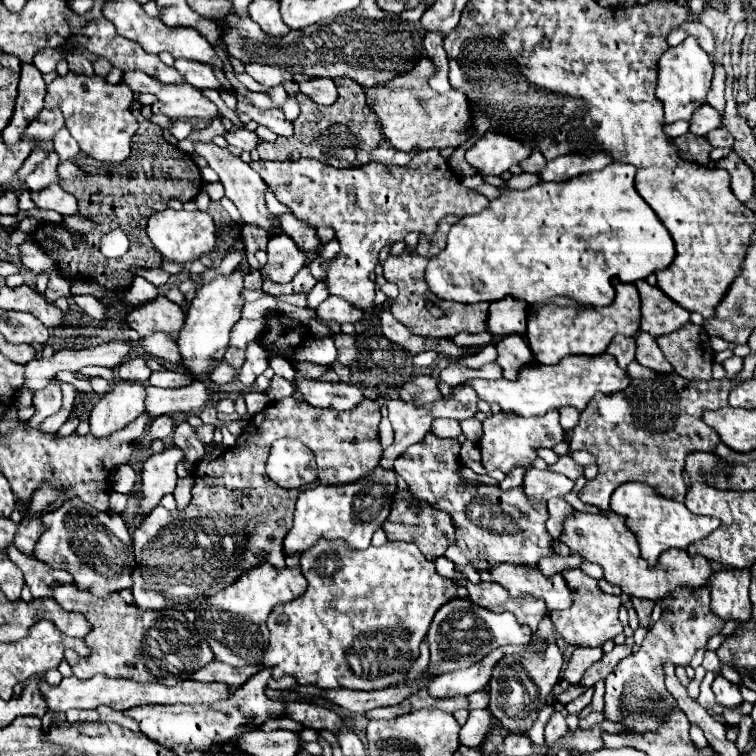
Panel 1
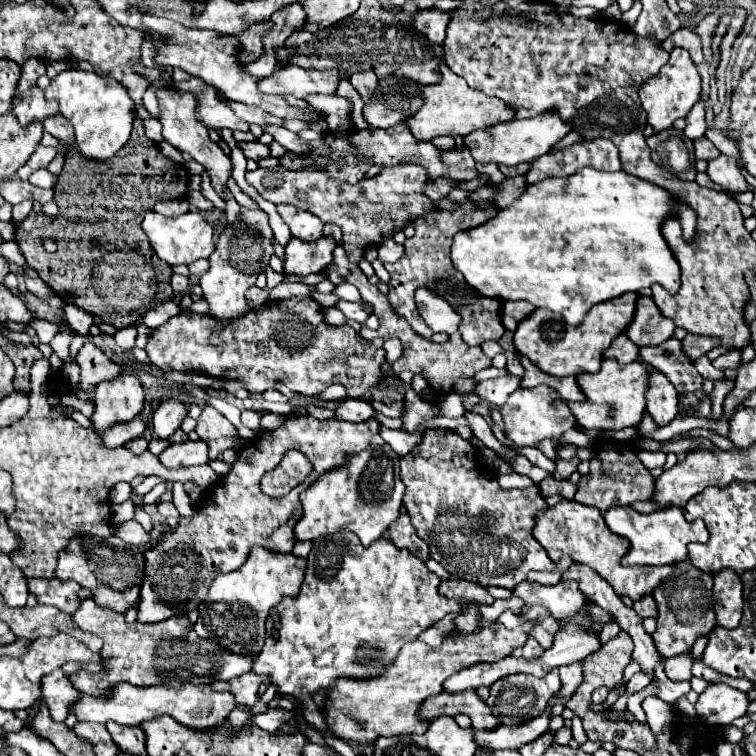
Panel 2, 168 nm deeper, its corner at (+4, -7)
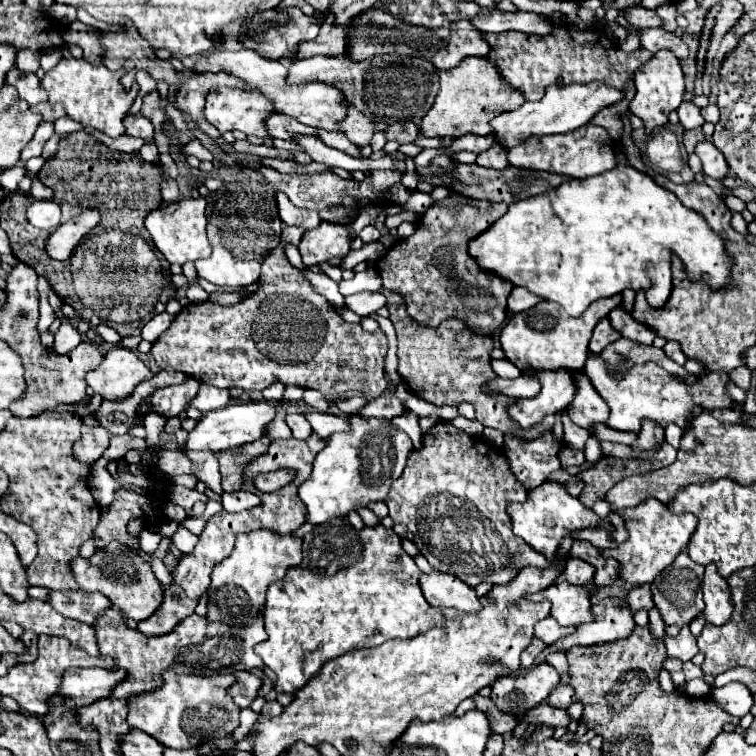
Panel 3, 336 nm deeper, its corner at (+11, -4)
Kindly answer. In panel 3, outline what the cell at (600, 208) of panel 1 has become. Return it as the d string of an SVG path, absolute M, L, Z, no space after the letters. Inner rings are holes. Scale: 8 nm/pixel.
M617 164L613 170L591 178L575 178L547 194L513 202L505 216L469 242L469 254L483 270L491 270L515 286L525 286L533 294L561 304L571 316L581 316L591 302L621 294L627 288L635 292L643 290L649 306L661 308L673 290L673 254L681 258L691 282L707 276L705 284L713 292L731 288L731 268L735 264L723 240L709 230L707 220L699 212L685 208L673 192L657 186L647 174L625 164Z

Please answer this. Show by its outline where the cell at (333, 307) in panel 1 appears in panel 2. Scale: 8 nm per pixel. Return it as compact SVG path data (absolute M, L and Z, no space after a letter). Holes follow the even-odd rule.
M338 301L334 307L336 307L336 309L340 309L348 321L358 321L358 323L364 323L364 321L366 321L366 317L372 313L372 307L370 307L368 303Z

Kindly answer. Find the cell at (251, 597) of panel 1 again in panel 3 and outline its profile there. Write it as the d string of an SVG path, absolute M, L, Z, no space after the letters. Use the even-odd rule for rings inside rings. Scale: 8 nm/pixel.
M265 528L239 534L233 552L211 572L211 586L207 590L207 620L225 622L229 626L249 624L255 612L265 604L269 584L281 580L291 566L297 566L301 562L301 542L303 540L293 534L277 534Z

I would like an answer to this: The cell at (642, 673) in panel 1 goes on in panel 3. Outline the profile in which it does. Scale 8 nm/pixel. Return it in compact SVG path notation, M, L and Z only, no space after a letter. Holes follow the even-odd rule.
M685 550L677 556L677 560L669 568L665 568L665 572L661 572L661 576L657 576L657 580L653 580L651 584L653 602L667 624L665 632L669 636L677 636L683 624L689 624L697 614L703 612L705 602L701 592L701 580L703 580L703 566L695 564Z

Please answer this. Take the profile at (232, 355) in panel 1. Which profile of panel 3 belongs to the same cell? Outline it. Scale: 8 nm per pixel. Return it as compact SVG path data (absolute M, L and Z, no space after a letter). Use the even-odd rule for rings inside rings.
M115 346L105 354L103 362L87 374L87 384L93 392L101 394L103 400L125 400L139 382L151 376L153 372L133 350Z

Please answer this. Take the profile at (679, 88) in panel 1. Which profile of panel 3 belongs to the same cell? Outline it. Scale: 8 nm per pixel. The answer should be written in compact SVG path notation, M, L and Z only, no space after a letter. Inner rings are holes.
M659 50L657 54L653 54L653 58L649 62L645 62L641 68L637 68L633 80L635 80L635 86L637 86L637 94L629 102L629 112L639 116L643 120L643 124L645 124L647 134L651 134L655 128L665 126L667 118L669 118L669 112L679 108L679 104L683 102L685 80L683 80L679 60L675 58L673 52Z

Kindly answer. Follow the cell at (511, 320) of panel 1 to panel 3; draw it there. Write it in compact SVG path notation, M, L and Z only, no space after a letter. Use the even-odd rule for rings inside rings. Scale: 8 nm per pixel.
M513 288L509 296L509 310L519 312L519 310L535 306L537 302L539 302L539 296L533 296L533 292L529 292L527 288Z

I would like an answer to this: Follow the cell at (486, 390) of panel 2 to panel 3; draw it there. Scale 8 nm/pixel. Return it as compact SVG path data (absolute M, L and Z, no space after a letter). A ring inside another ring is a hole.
M519 376L515 380L503 380L495 378L489 382L491 390L497 390L505 396L515 396L515 398L533 398L541 390L541 384L533 376Z

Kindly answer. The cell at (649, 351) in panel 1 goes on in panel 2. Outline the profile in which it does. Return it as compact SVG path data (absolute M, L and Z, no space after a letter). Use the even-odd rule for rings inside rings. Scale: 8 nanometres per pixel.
M648 367L648 371L652 371L652 387L648 387L646 409L654 417L654 421L664 427L678 413L678 391L668 379L664 379L662 373L654 371L654 367Z

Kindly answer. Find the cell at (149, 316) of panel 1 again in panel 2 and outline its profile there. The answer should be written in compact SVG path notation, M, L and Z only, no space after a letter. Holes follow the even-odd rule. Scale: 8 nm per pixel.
M292 297L284 301L270 301L256 311L248 311L236 323L226 325L222 331L216 329L216 323L208 315L198 313L180 313L170 317L164 325L156 327L148 337L146 353L150 363L162 371L202 371L220 379L240 379L250 393L262 393L274 387L274 381L284 381L292 391L300 395L320 395L332 383L342 383L348 389L350 397L362 397L372 385L382 379L380 365L384 359L384 349L362 345L356 339L356 331L350 325L330 327L322 321L320 305L312 297ZM308 313L316 313L316 325L308 321Z

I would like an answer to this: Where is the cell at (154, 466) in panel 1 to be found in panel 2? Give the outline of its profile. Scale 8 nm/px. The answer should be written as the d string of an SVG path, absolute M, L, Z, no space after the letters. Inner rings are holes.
M186 441L186 443L170 443L160 453L160 463L168 469L176 467L192 467L208 463L208 445L204 441Z

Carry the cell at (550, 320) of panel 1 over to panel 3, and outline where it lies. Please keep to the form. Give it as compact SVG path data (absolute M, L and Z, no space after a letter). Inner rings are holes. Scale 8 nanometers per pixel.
M621 294L597 300L593 302L581 316L573 318L569 316L559 304L553 302L539 302L529 310L517 312L511 316L507 326L501 330L501 348L505 352L505 358L515 364L519 370L557 370L557 368L569 368L569 370L583 370L585 360L589 356L589 340L595 324L605 318L613 308L621 304Z

